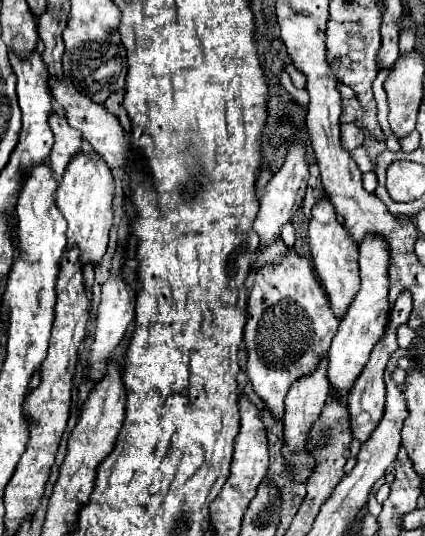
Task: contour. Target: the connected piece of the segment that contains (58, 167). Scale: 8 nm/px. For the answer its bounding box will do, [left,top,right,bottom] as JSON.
[48,111,82,181]

